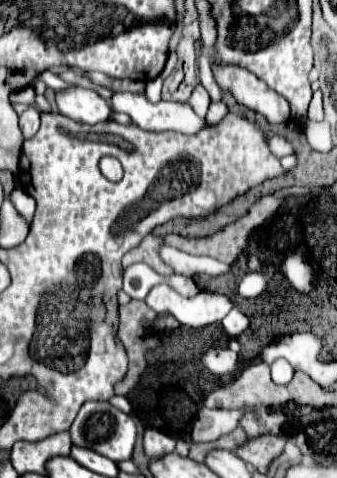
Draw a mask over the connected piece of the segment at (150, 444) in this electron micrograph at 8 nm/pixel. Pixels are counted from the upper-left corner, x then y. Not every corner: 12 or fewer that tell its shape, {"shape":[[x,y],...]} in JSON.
{"shape":[[159,429],[143,431],[147,457],[175,451],[175,439]]}

